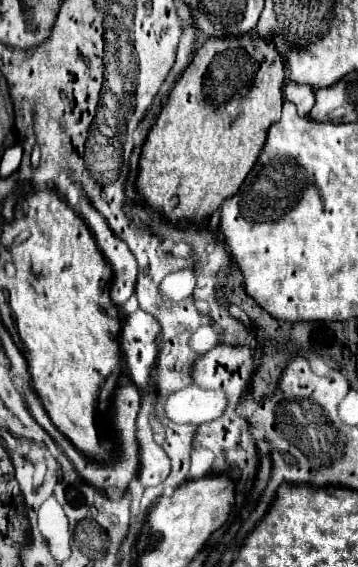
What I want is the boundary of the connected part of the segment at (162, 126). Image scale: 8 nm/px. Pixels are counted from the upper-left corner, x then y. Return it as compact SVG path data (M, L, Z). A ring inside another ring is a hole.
M248 37L208 39L176 81L142 147L136 191L144 203L152 211L162 213L170 225L180 225L182 221L202 223L208 213L218 211L222 201L240 189L242 181L260 157L270 125L280 119L282 85L284 61L270 41Z

